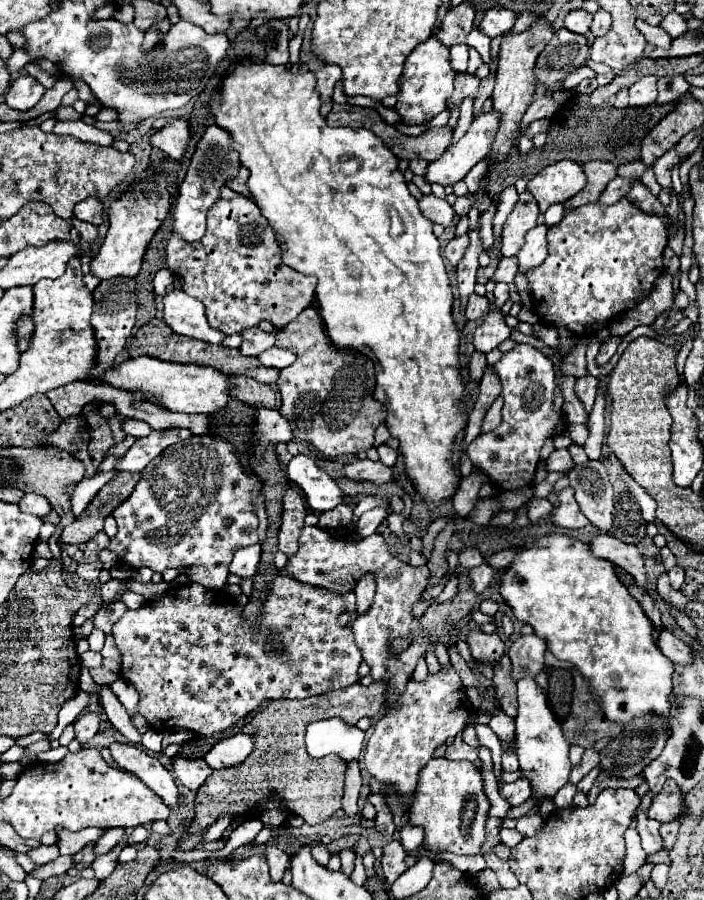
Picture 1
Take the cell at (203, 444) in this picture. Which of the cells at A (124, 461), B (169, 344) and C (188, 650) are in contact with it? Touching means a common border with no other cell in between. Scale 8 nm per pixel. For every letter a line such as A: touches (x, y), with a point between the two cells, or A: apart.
A: touches (164, 449)
B: apart
C: touches (207, 587)

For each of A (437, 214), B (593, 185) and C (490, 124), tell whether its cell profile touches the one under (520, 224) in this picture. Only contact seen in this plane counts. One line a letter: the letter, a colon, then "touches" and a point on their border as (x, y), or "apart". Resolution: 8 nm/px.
A: apart
B: apart
C: apart

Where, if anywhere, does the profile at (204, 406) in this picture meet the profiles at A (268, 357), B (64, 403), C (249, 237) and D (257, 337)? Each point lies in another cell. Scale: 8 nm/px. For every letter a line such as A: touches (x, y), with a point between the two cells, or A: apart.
A: apart
B: touches (114, 387)
C: apart
D: apart

